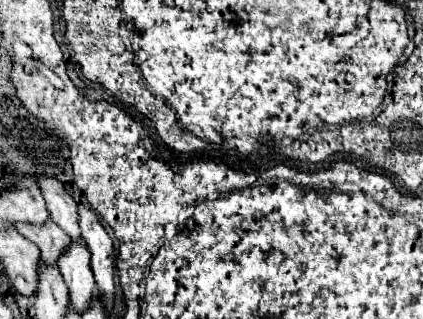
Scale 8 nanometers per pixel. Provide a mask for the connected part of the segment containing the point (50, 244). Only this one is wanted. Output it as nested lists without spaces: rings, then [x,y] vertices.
[[[48,218],[44,224],[16,224],[18,232],[32,240],[40,248],[40,256],[48,264],[56,264],[56,258],[60,250],[64,250],[64,242],[68,242],[68,234],[52,220]]]

